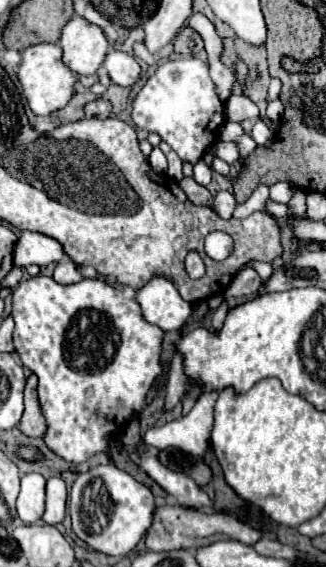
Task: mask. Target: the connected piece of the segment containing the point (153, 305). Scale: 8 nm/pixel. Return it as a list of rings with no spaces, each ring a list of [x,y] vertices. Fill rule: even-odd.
[[[165,277],[151,279],[135,293],[143,317],[163,331],[179,331],[191,317],[191,303],[183,301],[173,281]]]

